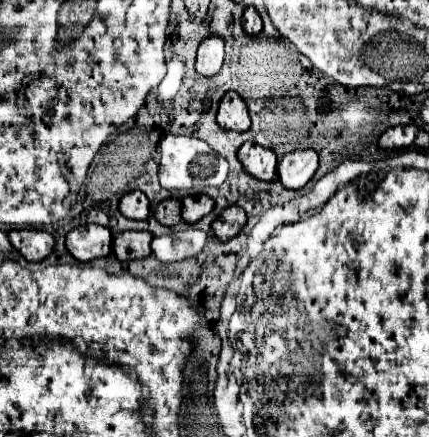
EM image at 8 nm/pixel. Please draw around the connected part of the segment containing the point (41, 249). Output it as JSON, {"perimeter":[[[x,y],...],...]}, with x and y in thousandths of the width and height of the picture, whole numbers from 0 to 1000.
{"perimeter":[[[28,524],[19,529],[19,542],[33,570],[42,570],[65,597],[98,597],[126,570],[126,542],[112,529]]]}

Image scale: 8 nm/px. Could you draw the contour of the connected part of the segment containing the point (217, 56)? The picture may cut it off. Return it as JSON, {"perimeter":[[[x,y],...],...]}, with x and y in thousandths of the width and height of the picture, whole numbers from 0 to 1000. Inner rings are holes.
{"perimeter":[[[485,80],[471,89],[457,130],[457,162],[466,172],[494,176],[513,162],[522,140],[522,89],[513,80]]]}

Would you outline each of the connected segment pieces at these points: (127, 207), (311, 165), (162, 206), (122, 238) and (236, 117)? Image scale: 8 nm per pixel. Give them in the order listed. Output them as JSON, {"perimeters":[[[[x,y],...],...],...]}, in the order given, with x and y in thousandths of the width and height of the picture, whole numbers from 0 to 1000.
{"perimeters":[[[[303,437],[303,442],[294,442],[280,455],[275,474],[280,474],[280,487],[289,497],[303,497],[303,501],[336,501],[350,487],[345,451],[331,437]]],[[[732,341],[685,346],[648,373],[648,405],[671,432],[704,432],[741,387],[741,350]]],[[[382,455],[382,460],[373,460],[368,474],[359,478],[359,497],[368,501],[368,510],[401,519],[401,515],[410,515],[410,510],[424,506],[420,478],[424,478],[424,469],[420,469],[415,455]]],[[[294,529],[275,533],[261,551],[261,574],[280,597],[336,593],[354,579],[350,570],[354,538],[345,529]]],[[[531,208],[508,249],[508,286],[531,300],[573,300],[583,291],[583,263],[569,227],[550,208]]]]}

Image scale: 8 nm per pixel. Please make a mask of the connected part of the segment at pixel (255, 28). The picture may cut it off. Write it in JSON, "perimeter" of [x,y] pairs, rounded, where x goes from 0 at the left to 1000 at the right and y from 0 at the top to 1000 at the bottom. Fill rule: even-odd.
{"perimeter":[[[573,16],[569,34],[564,34],[564,62],[578,80],[597,80],[611,71],[611,43],[592,16]]]}

